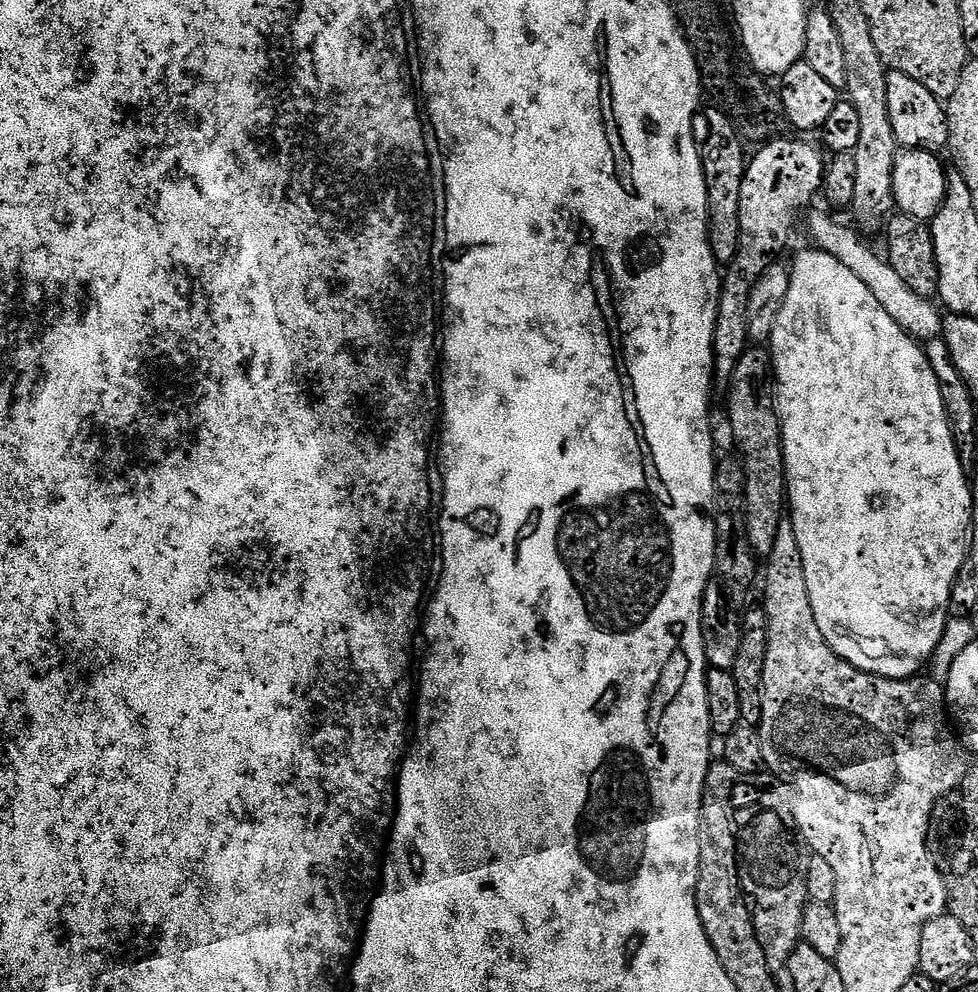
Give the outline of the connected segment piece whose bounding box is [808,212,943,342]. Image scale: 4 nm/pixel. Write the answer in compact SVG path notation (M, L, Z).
M822 212L818 213L808 226L813 233L812 238L815 242L813 245L819 251L837 258L848 270L853 271L858 278L861 278L862 282L865 282L866 286L870 288L870 292L874 294L874 298L878 300L878 304L898 322L904 332L920 342L927 342L941 333L943 315L938 314L932 304L934 302L927 297L914 294L910 286L903 282L889 262L881 255L880 257L876 256L870 247L865 246L862 242L864 241L863 237L858 230L851 225L847 224L846 226Z

